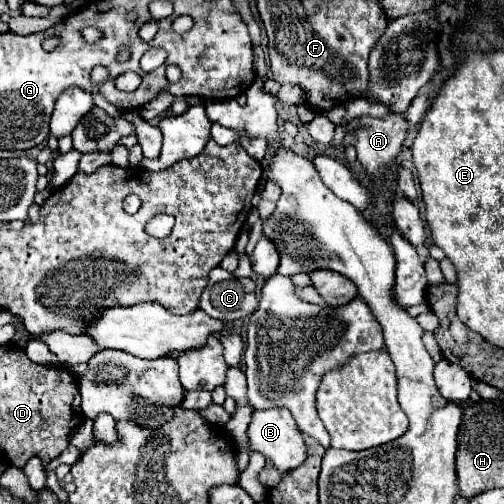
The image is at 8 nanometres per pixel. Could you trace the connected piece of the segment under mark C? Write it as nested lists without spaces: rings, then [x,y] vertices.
[[[217,266],[209,272],[209,284],[199,298],[199,308],[217,320],[241,320],[255,312],[257,302],[251,278],[235,278]]]

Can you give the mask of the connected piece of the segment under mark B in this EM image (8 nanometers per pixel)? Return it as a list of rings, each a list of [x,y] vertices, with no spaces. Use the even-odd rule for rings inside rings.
[[[287,408],[253,410],[251,422],[247,428],[247,438],[249,438],[249,448],[253,452],[263,454],[267,460],[271,460],[279,468],[279,472],[289,472],[289,468],[297,468],[307,458],[307,446]]]

